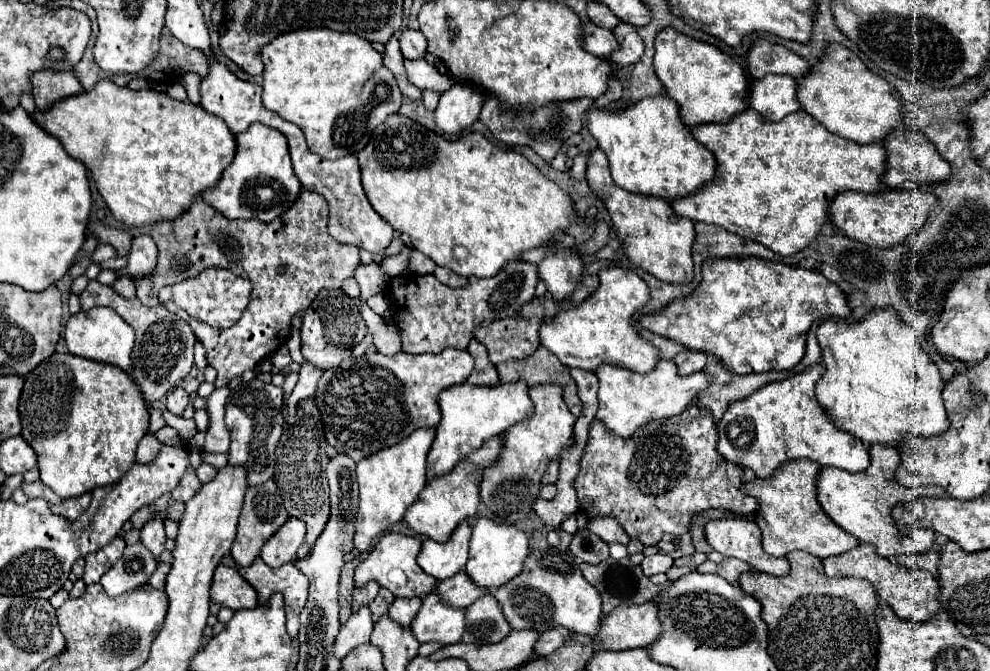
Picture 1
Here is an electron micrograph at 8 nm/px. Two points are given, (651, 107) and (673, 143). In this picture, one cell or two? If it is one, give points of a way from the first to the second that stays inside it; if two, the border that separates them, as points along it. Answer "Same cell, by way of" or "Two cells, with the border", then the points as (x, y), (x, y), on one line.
Same cell, by way of (661, 133), (676, 140)

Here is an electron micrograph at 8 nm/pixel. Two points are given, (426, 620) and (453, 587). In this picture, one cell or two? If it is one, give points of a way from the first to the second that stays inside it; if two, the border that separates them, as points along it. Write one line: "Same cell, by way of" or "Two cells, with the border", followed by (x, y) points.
Two cells, with the border (434, 592), (437, 592), (438, 596), (440, 596), (440, 598), (446, 604), (453, 605), (453, 607), (466, 608)

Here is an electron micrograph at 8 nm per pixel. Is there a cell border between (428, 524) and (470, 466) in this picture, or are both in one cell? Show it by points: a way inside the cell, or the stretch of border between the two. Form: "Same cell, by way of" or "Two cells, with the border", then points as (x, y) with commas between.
Same cell, by way of (437, 499)

